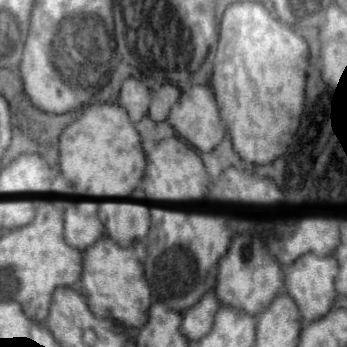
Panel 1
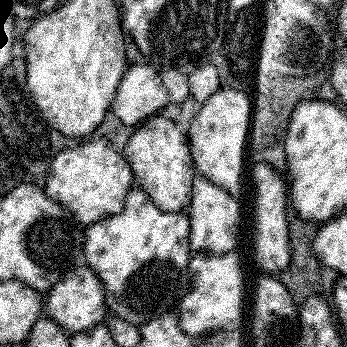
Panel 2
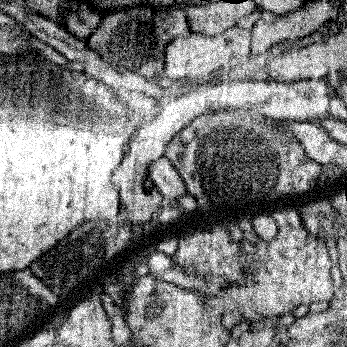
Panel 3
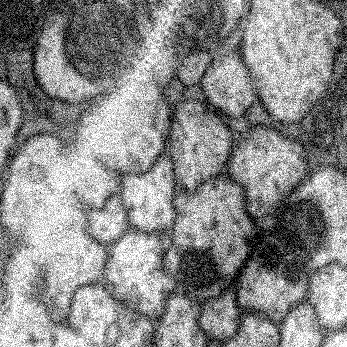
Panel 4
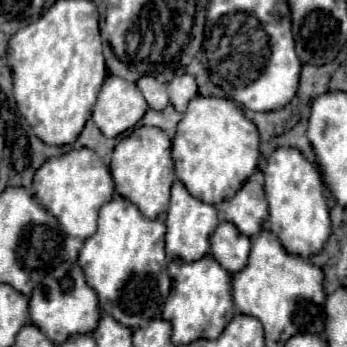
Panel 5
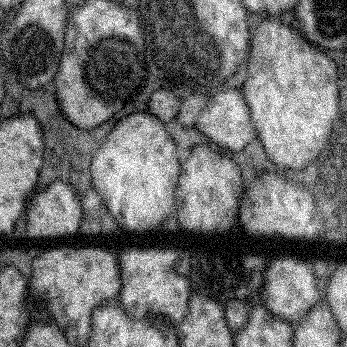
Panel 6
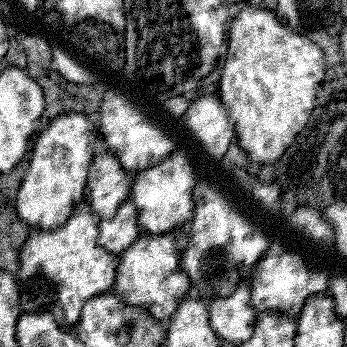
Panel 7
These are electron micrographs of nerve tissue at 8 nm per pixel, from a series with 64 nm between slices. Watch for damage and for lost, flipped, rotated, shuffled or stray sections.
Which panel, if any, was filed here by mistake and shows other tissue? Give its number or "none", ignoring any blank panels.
3

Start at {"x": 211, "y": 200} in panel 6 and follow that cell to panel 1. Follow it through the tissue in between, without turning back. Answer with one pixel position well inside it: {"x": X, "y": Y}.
{"x": 177, "y": 178}

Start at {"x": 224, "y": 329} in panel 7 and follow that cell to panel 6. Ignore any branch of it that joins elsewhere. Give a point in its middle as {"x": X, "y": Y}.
{"x": 236, "y": 312}

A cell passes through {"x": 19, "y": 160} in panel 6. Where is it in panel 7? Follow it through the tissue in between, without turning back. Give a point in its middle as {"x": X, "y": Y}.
{"x": 3, "y": 116}

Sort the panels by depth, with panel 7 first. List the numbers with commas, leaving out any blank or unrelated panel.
7, 4, 5, 1, 2, 6

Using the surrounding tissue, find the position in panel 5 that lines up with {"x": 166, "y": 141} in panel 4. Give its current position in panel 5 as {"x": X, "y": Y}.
{"x": 178, "y": 167}

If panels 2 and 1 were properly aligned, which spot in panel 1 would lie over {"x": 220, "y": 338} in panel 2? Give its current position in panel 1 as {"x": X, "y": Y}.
{"x": 121, "y": 328}

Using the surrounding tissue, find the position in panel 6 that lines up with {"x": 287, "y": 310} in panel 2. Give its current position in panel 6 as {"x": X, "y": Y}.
{"x": 34, "y": 281}

